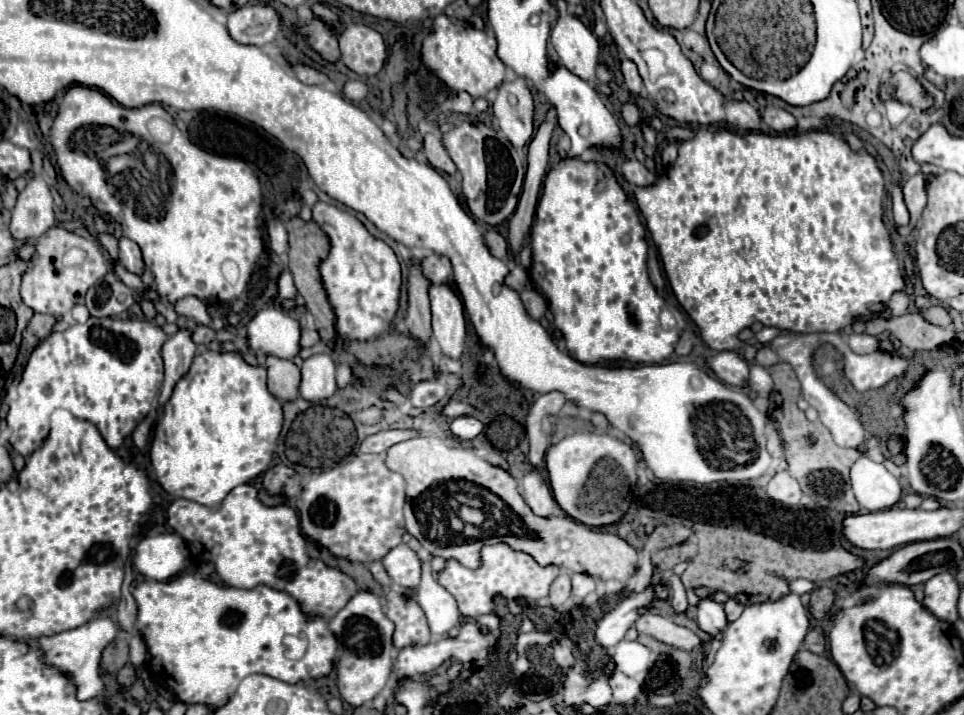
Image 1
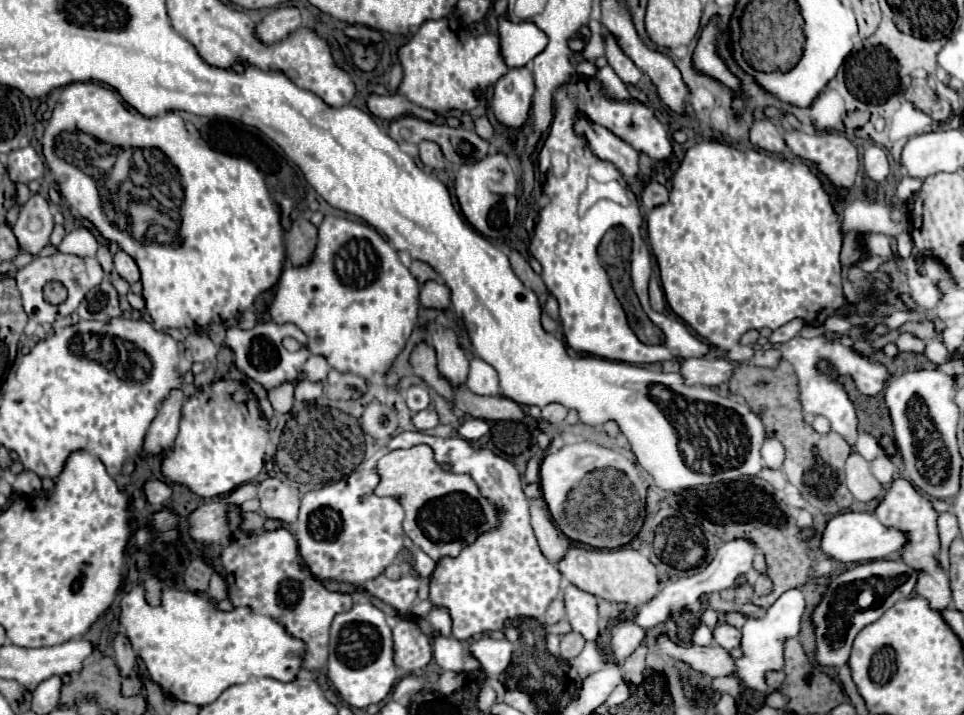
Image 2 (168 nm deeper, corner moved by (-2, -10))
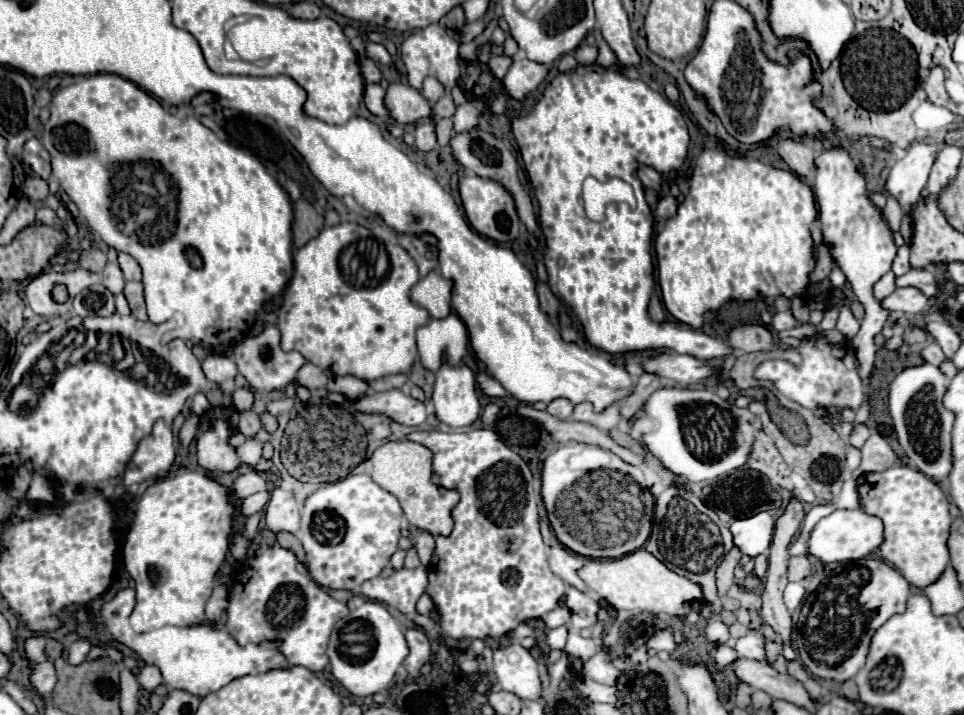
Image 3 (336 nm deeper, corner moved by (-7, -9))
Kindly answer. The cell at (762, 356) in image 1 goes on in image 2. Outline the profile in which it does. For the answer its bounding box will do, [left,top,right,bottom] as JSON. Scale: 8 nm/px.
[751,348,781,368]

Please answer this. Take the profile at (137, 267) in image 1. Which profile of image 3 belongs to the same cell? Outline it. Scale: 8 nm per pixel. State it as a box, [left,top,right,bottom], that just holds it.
[118,253,142,281]

